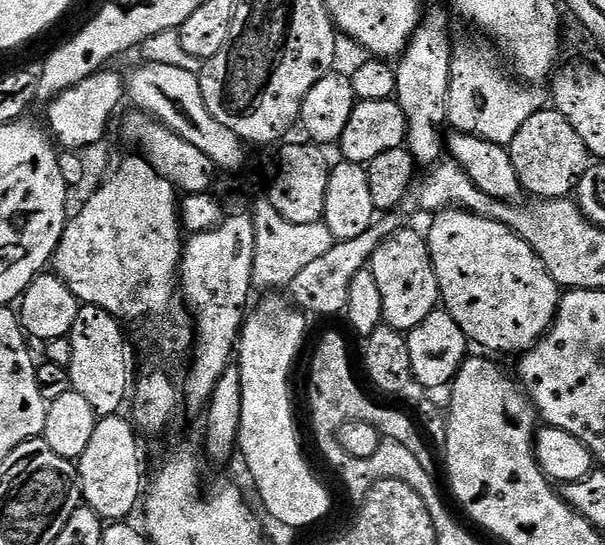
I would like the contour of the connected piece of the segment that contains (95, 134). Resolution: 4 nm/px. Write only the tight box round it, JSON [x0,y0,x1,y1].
[47,68,125,152]

